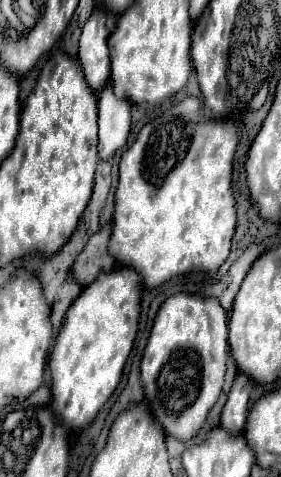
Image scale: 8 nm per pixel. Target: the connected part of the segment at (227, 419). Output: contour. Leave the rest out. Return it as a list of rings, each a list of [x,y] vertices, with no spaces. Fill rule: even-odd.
[[[246,374],[236,376],[232,390],[228,394],[228,402],[222,410],[222,428],[228,430],[230,434],[244,432],[244,424],[246,424],[246,416],[248,416],[248,400],[250,400],[252,388],[254,388],[252,378],[248,378]]]

